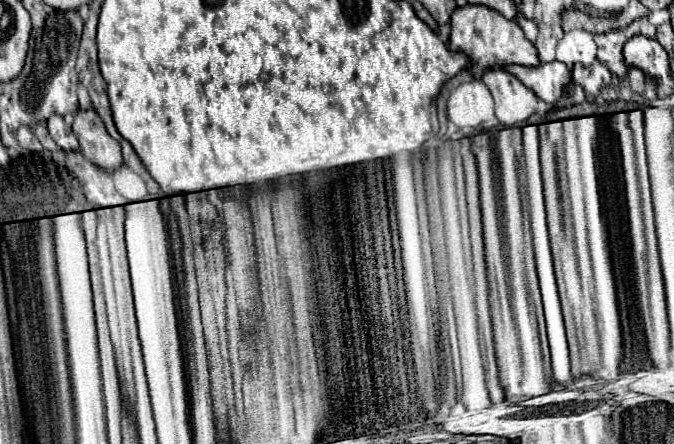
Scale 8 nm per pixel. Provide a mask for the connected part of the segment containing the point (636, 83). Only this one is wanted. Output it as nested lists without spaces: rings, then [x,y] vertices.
[[[632,67],[630,71],[628,71],[628,81],[630,81],[630,87],[632,87],[632,91],[634,93],[644,93],[644,75],[642,75],[642,71],[638,71],[636,67]]]

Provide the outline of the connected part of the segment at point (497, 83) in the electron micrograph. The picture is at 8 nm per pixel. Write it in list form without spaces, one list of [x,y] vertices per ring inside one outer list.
[[[504,69],[486,71],[482,83],[490,89],[496,103],[496,119],[504,127],[524,123],[534,113],[546,115],[552,111],[552,105],[538,99],[534,91],[524,87],[514,75],[506,73]]]

